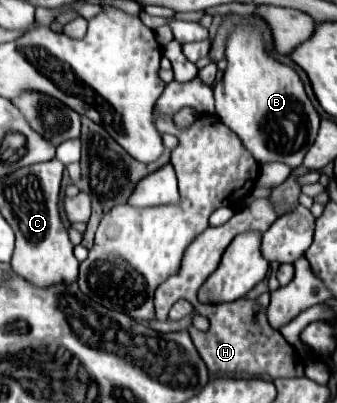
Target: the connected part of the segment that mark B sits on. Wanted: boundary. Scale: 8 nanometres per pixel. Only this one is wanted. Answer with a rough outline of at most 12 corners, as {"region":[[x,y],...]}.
{"region":[[230,29],[216,115],[258,163],[298,167],[320,115],[262,29]]}

